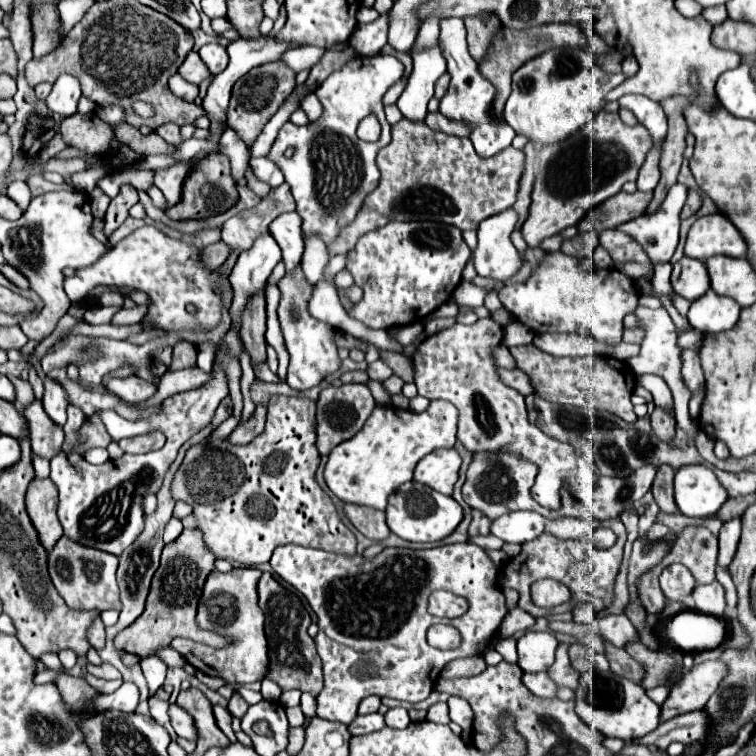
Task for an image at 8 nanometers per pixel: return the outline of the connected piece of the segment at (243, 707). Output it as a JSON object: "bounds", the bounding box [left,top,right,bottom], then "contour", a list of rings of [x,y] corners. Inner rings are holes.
{"bounds":[229,692,249,718],"contour":[[[235,692],[233,694],[233,698],[229,700],[229,712],[233,714],[233,716],[237,716],[237,718],[241,718],[245,712],[247,712],[247,708],[249,708],[249,704]]]}

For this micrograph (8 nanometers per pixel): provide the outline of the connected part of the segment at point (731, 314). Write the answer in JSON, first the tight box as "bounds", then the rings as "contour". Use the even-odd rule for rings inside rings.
{"bounds":[689,290,741,332],"contour":[[[707,290],[689,308],[689,324],[699,332],[723,332],[731,330],[739,320],[741,306],[731,300]]]}

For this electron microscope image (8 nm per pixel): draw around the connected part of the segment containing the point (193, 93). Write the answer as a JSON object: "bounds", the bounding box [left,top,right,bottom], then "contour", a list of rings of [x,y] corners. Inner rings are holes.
{"bounds":[169,74,199,102],"contour":[[[173,74],[171,78],[169,78],[169,88],[171,88],[171,92],[175,94],[175,96],[179,96],[179,98],[183,98],[183,100],[187,100],[187,102],[193,102],[197,96],[199,96],[199,88],[195,86],[195,84],[191,84],[191,82],[187,82],[183,76],[179,76],[179,74]]]}

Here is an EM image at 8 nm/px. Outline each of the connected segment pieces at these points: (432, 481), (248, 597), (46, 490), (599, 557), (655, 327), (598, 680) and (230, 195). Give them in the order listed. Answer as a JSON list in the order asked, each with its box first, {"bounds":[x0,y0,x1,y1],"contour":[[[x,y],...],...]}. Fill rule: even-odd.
[{"bounds":[413,448,461,496],"contour":[[[443,448],[443,450],[431,452],[431,456],[425,456],[419,462],[419,468],[415,470],[413,480],[441,494],[451,496],[453,486],[459,478],[459,466],[461,466],[461,456],[457,454],[457,450]]]},{"bounds":[171,568,267,684],"contour":[[[233,568],[229,574],[211,572],[207,584],[203,588],[203,596],[199,602],[197,624],[205,630],[221,632],[223,636],[231,636],[235,644],[231,648],[211,648],[205,644],[190,639],[176,637],[171,646],[183,654],[183,658],[197,670],[209,676],[219,676],[229,684],[247,684],[263,680],[267,674],[267,640],[263,632],[263,610],[257,606],[257,592],[255,584],[261,576],[257,568]]]},{"bounds":[27,478,63,552],"contour":[[[33,478],[27,490],[27,512],[35,530],[39,532],[41,544],[51,552],[57,540],[63,536],[63,528],[57,518],[57,504],[59,504],[59,490],[55,488],[51,478]]]},{"bounds":[497,520,623,618],"contour":[[[607,520],[607,524],[603,524],[603,526],[611,528],[617,534],[615,546],[609,548],[615,558],[611,558],[607,554],[609,550],[597,550],[592,545],[587,547],[587,542],[583,542],[583,540],[561,540],[561,538],[545,532],[537,540],[531,540],[531,542],[523,544],[523,552],[517,558],[513,558],[505,568],[499,570],[497,584],[501,588],[503,586],[515,588],[521,596],[519,606],[535,618],[561,614],[561,612],[571,612],[579,604],[591,604],[595,612],[601,612],[601,610],[609,608],[609,604],[615,598],[613,588],[615,588],[615,578],[619,574],[621,558],[623,558],[623,522],[621,520],[611,520],[611,522]],[[541,578],[553,578],[553,580],[563,582],[573,592],[573,600],[559,606],[559,608],[537,608],[533,602],[529,602],[529,588],[535,580],[541,580]]]},{"bounds":[627,308,699,440],"contour":[[[637,308],[635,310],[635,316],[639,320],[639,328],[645,332],[643,336],[643,342],[641,342],[641,354],[636,357],[630,358],[627,364],[630,365],[630,361],[639,361],[641,368],[655,368],[653,374],[659,374],[663,376],[663,380],[667,382],[667,386],[671,388],[673,392],[673,400],[675,400],[675,418],[677,418],[677,426],[687,434],[691,436],[693,440],[697,438],[699,434],[699,426],[695,424],[695,420],[689,416],[689,410],[687,410],[687,402],[691,398],[691,394],[687,392],[683,380],[681,380],[681,348],[677,346],[677,332],[675,332],[675,324],[673,320],[669,318],[667,310],[659,308],[659,310],[649,310],[649,308]]]},{"bounds":[575,670,661,742],"contour":[[[593,670],[583,674],[575,694],[575,712],[603,736],[621,738],[627,742],[653,732],[661,724],[661,708],[645,694],[645,688],[613,672]]]},{"bounds":[167,154,237,220],"contour":[[[209,154],[207,158],[193,162],[189,176],[183,184],[183,196],[179,204],[173,208],[167,208],[167,216],[173,220],[187,220],[187,218],[207,218],[215,216],[219,212],[225,212],[237,202],[237,190],[235,180],[231,176],[231,164],[225,154]]]}]

